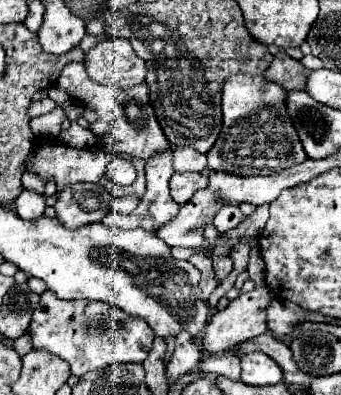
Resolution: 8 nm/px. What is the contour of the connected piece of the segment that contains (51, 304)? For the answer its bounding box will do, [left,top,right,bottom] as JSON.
[28,290,154,378]

